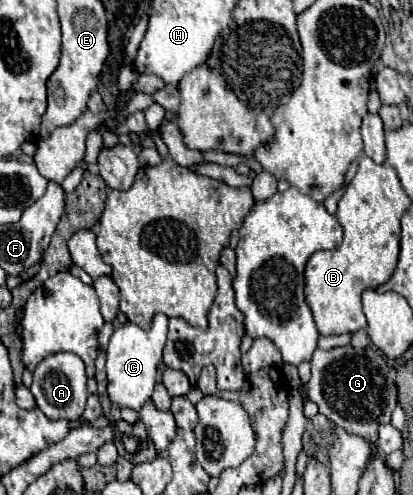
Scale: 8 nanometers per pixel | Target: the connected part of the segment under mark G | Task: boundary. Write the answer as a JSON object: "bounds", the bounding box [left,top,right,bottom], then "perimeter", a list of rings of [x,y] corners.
{"bounds":[301,345,397,447],"perimeter":[[[351,345],[329,351],[317,349],[311,359],[311,379],[301,387],[305,389],[307,399],[319,407],[321,415],[329,417],[335,425],[341,425],[347,433],[369,441],[371,447],[377,445],[379,425],[389,423],[393,409],[397,407],[393,367],[375,345],[369,345],[361,353],[353,353]]]}

